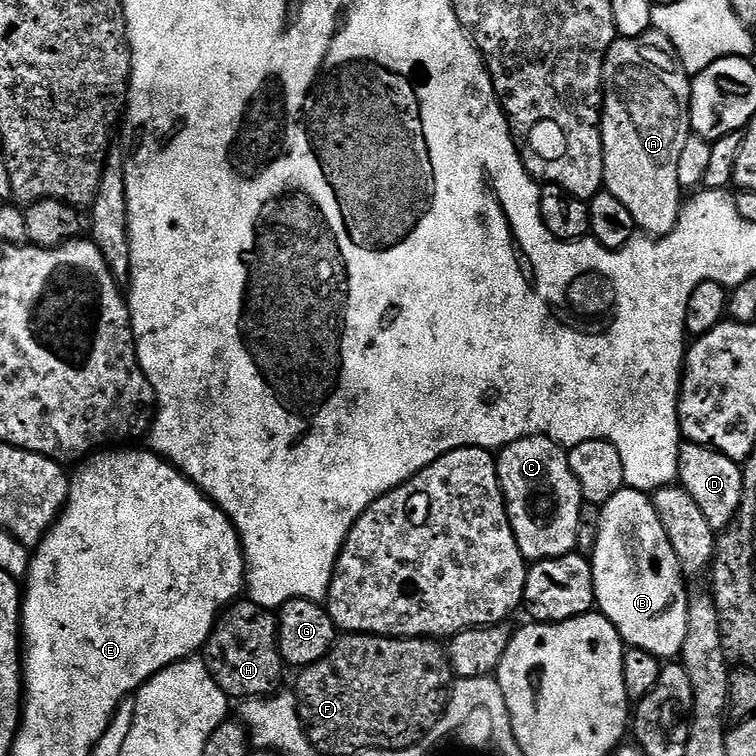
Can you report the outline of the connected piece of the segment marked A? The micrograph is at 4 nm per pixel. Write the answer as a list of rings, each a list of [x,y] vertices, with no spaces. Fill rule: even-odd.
[[[649,30],[643,32],[641,36],[634,38],[617,38],[610,46],[610,50],[604,59],[604,82],[602,85],[602,115],[600,117],[600,137],[604,147],[604,188],[630,210],[630,218],[634,218],[637,229],[641,233],[647,234],[653,238],[659,238],[670,234],[680,217],[682,207],[682,189],[678,182],[678,158],[682,154],[682,149],[686,146],[689,136],[693,135],[691,124],[691,92],[692,80],[690,74],[680,65],[676,58],[676,53],[672,43],[660,32]]]

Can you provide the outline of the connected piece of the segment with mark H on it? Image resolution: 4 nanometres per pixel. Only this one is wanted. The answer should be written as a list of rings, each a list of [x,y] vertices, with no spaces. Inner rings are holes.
[[[241,598],[228,605],[216,620],[214,630],[204,643],[202,657],[214,682],[233,701],[271,696],[281,687],[286,665],[278,650],[277,613]]]

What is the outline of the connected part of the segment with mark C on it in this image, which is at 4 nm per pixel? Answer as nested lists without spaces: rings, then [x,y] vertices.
[[[524,436],[518,442],[499,449],[496,456],[496,473],[500,479],[504,505],[508,511],[508,521],[514,530],[518,550],[525,561],[549,560],[575,553],[579,510],[585,499],[580,493],[578,478],[574,478],[574,470],[570,470],[568,452],[545,436]]]

